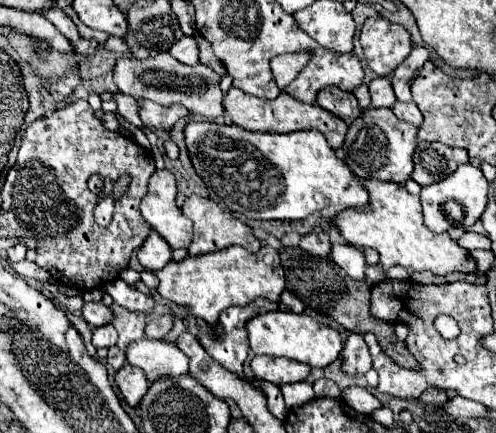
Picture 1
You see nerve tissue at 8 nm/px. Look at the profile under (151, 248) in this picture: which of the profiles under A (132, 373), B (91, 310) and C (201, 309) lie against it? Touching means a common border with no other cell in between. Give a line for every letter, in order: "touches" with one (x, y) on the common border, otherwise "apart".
A: apart
B: apart
C: touches (164, 266)

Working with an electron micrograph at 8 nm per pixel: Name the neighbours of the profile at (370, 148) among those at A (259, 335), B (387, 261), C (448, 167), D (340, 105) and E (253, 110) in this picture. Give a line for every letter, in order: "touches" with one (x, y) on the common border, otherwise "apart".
A: apart
B: touches (383, 180)
C: touches (412, 160)
D: touches (357, 117)
E: touches (345, 135)

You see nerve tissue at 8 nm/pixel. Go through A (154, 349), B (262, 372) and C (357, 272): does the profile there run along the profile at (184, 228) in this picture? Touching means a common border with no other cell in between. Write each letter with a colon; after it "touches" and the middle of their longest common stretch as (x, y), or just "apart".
A: apart
B: apart
C: apart

